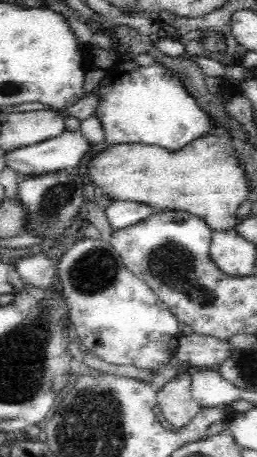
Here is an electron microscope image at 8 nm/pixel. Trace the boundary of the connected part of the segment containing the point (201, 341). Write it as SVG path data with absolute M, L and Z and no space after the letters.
M181 335L175 355L182 367L193 371L196 369L215 369L218 363L230 356L230 345L215 336Z

